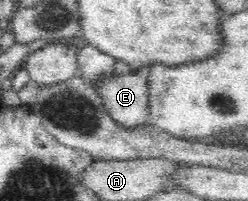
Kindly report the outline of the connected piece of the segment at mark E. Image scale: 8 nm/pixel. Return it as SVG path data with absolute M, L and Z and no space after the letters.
M136 72L117 74L96 84L104 108L123 129L139 129L149 124L148 79Z

